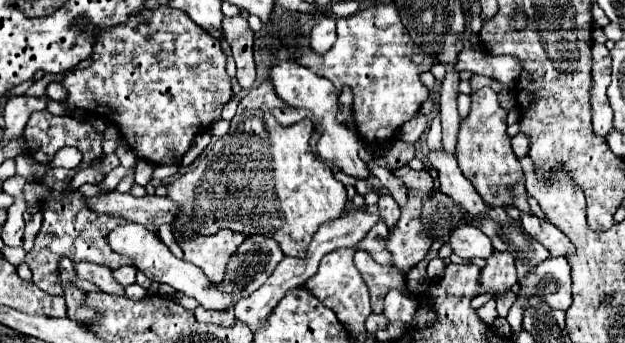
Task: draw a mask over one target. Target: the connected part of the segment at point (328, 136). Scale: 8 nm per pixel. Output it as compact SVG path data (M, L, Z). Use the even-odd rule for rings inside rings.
M284 57L278 65L274 65L270 69L270 79L274 83L276 95L286 101L290 107L296 109L308 109L314 119L316 119L316 133L318 133L318 157L336 165L338 169L342 169L344 173L356 177L356 179L366 179L370 175L366 163L358 157L358 137L354 135L354 131L350 131L348 127L344 127L336 115L338 115L338 91L334 87L332 81L316 75L312 69L304 69L304 65L298 65L294 57Z

